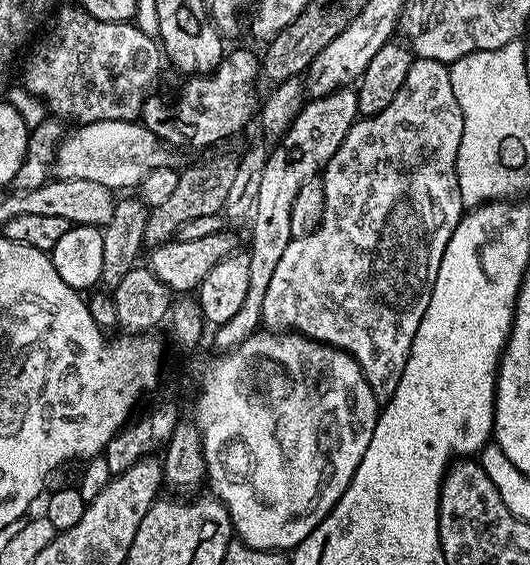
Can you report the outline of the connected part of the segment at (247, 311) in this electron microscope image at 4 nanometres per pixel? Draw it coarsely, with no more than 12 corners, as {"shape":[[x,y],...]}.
{"shape":[[354,87],[308,99],[268,151],[249,217],[249,290],[219,350],[262,325],[293,198],[358,116]]}

